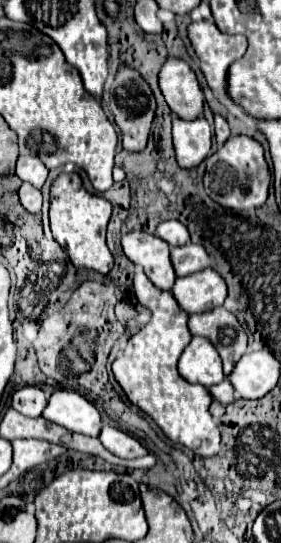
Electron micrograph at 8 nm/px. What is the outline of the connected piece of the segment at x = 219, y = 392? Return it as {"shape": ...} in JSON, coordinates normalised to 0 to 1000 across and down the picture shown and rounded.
{"shape":[[[786,702],[786,705],[772,705],[772,709],[758,709],[751,716],[751,727],[779,738],[779,742],[794,742],[794,746],[815,746],[836,731],[829,731],[829,709],[815,705],[815,702]]]}

